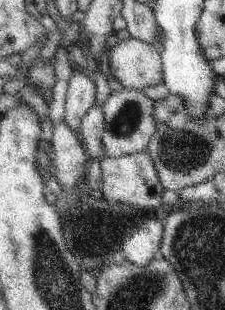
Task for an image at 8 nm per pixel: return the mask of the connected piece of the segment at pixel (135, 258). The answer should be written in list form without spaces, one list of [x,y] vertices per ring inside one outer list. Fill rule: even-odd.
[[[148,220],[141,230],[124,246],[127,260],[141,266],[149,266],[161,254],[166,236],[166,222]]]

